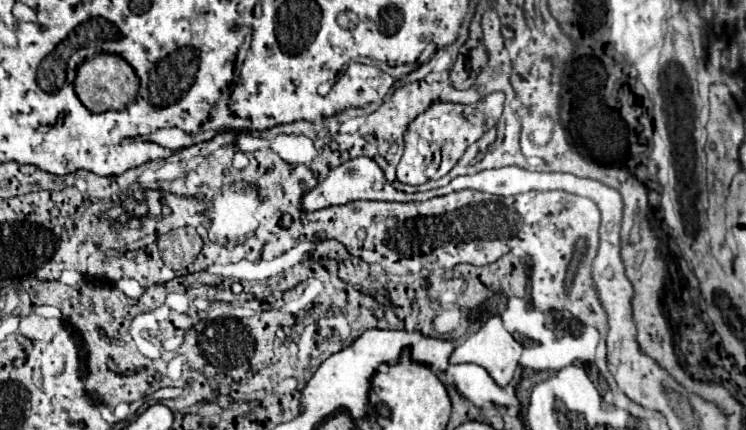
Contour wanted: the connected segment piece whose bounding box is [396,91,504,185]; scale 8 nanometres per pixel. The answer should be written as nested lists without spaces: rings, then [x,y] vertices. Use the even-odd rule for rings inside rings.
[[[490,93],[474,105],[458,105],[448,101],[434,101],[424,113],[416,115],[404,133],[404,155],[398,163],[396,177],[408,185],[422,185],[428,179],[440,179],[462,157],[468,145],[478,141],[482,133],[492,129],[502,115],[504,93]]]

